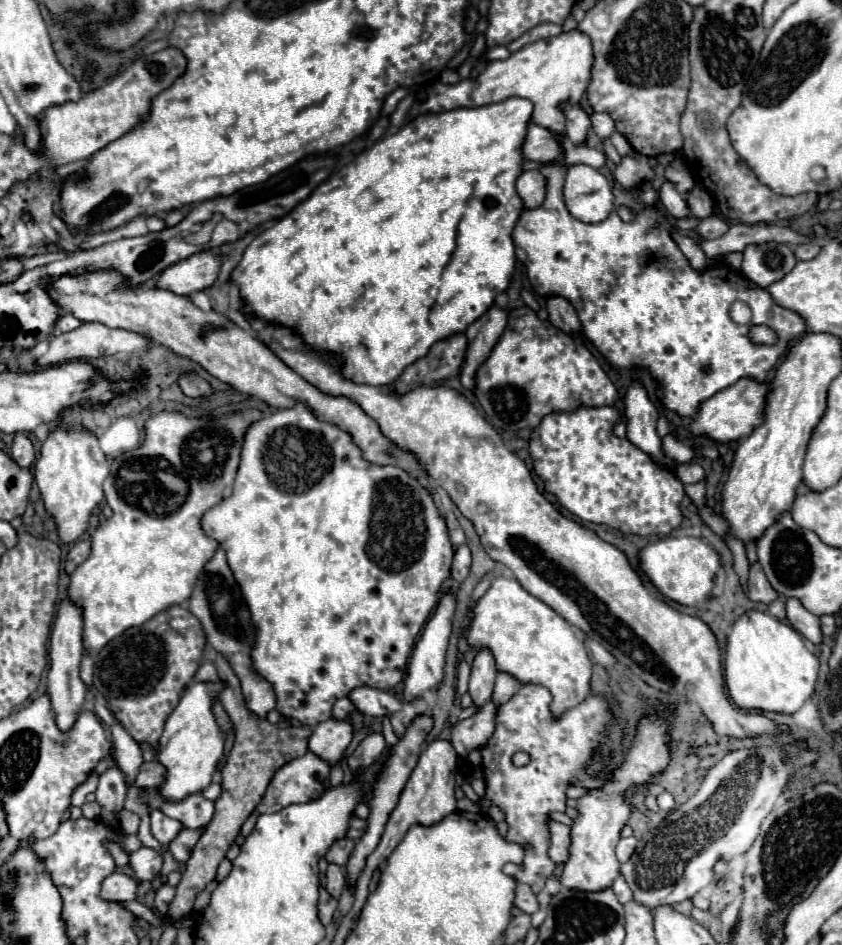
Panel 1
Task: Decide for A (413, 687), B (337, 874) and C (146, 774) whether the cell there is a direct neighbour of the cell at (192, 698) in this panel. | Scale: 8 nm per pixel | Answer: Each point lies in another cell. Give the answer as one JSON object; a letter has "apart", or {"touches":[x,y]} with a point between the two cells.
{"A":"apart","B":"apart","C":{"touches":[164,771]}}

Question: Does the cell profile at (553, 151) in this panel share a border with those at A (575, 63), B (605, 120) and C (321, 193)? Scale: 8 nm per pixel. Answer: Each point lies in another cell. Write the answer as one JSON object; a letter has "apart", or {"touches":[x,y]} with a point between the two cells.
{"A":{"touches":[547,130]},"B":"apart","C":{"touches":[522,142]}}

